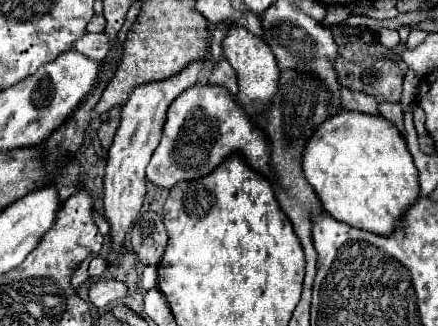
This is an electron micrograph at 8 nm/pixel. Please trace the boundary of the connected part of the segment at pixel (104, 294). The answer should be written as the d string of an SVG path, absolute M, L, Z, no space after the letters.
M100 278L100 280L96 280L96 284L90 286L90 302L98 308L102 308L114 300L122 300L126 294L128 294L126 284L118 282L118 280Z

